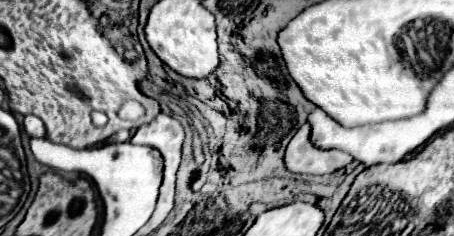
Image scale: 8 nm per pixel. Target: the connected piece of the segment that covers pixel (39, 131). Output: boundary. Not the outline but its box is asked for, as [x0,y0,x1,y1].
[24,116,46,136]

